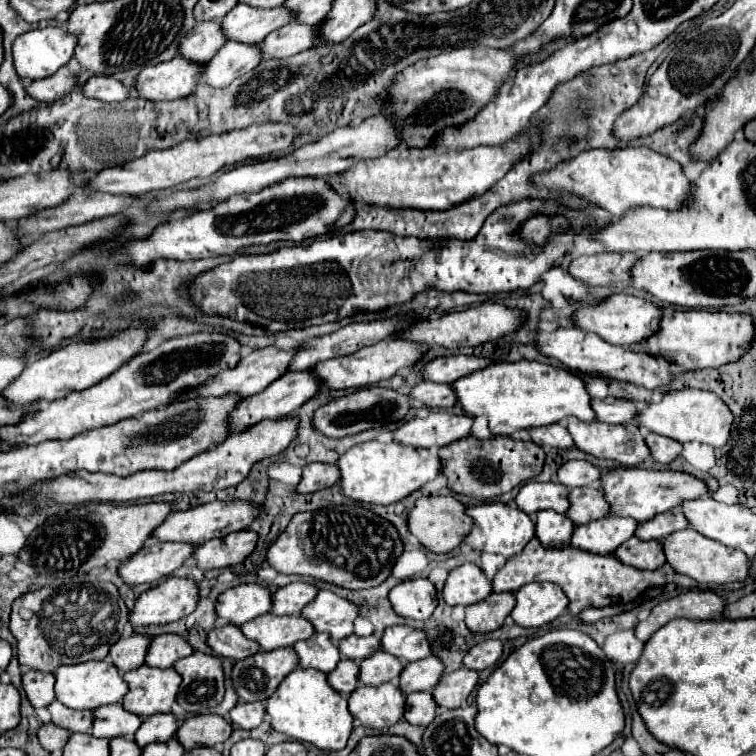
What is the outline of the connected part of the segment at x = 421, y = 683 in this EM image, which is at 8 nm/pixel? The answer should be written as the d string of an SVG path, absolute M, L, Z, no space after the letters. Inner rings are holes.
M425 657L415 663L409 663L401 677L399 677L399 687L403 693L415 693L415 691L433 691L437 681L443 675L443 665L437 661L437 657Z

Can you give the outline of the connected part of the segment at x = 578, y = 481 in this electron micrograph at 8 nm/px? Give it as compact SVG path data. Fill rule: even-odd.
M567 461L557 471L557 481L567 485L569 489L585 487L597 483L599 479L601 479L601 471L589 461Z

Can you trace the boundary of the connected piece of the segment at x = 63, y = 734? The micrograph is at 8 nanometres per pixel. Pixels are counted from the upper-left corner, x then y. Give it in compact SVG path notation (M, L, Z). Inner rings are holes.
M53 723L49 725L43 725L37 733L43 749L47 751L57 751L57 749L63 749L65 747L65 741L69 741L69 731L65 731L63 727L57 727Z

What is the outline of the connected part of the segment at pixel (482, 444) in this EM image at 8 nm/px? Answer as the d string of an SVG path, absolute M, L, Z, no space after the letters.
M501 435L485 441L477 437L465 437L461 441L441 447L439 457L443 459L443 475L447 475L449 479L449 489L457 495L467 495L475 499L491 499L531 481L541 473L545 463L545 451L537 443L517 441L513 437Z

